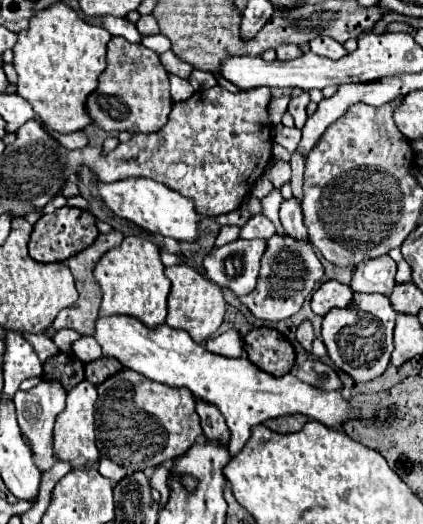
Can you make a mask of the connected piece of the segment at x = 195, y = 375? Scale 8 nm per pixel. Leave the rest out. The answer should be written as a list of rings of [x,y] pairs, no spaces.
[[[125,314],[99,316],[95,322],[93,338],[101,344],[103,356],[117,358],[125,368],[131,368],[143,374],[149,380],[167,384],[167,386],[185,386],[193,392],[195,398],[215,404],[227,420],[231,438],[229,452],[237,454],[251,436],[251,426],[261,424],[269,418],[285,414],[305,414],[327,426],[341,424],[349,414],[357,412],[347,404],[339,392],[323,392],[305,382],[295,374],[287,372],[281,378],[275,378],[267,372],[261,372],[247,358],[225,358],[209,352],[205,346],[195,344],[185,330],[169,328],[161,324],[157,328],[145,326],[141,320]]]

